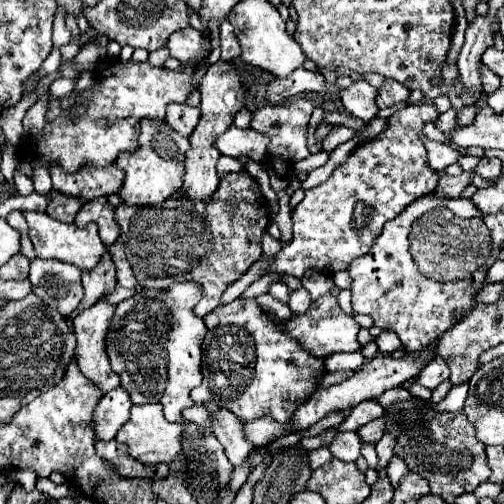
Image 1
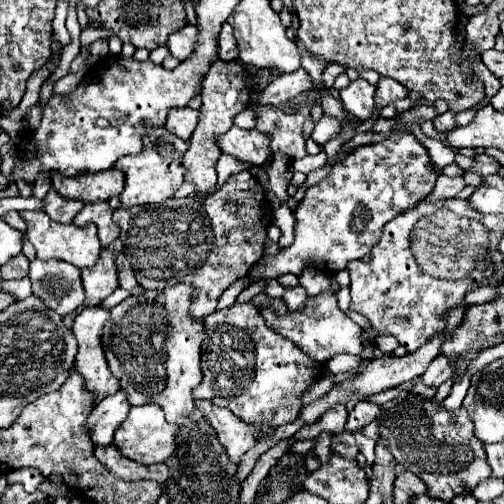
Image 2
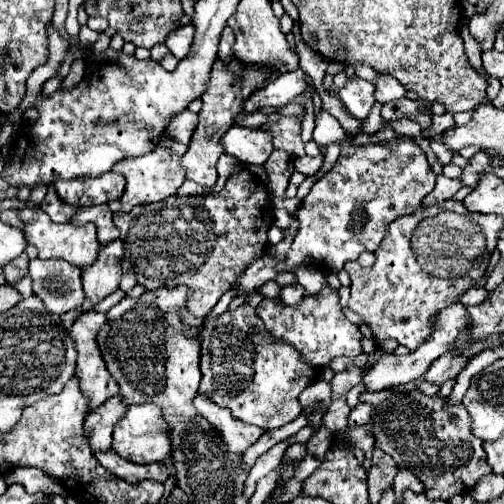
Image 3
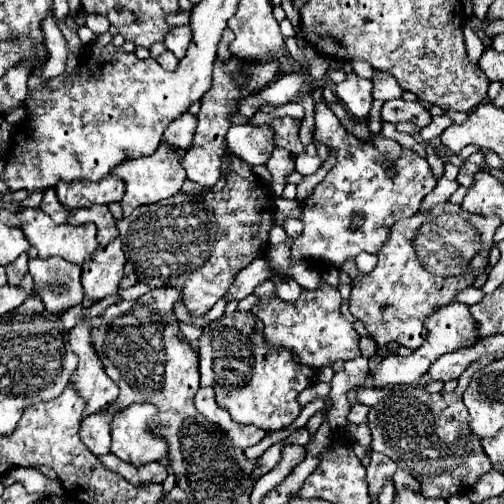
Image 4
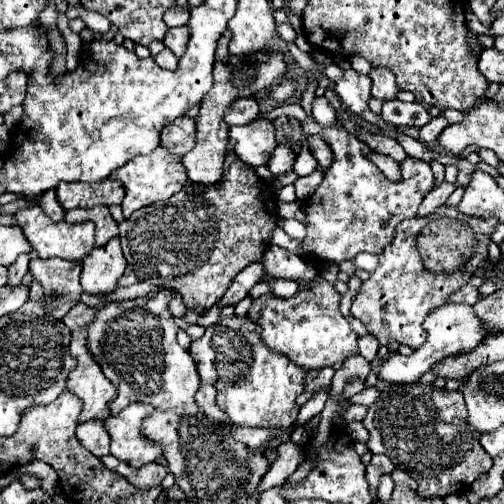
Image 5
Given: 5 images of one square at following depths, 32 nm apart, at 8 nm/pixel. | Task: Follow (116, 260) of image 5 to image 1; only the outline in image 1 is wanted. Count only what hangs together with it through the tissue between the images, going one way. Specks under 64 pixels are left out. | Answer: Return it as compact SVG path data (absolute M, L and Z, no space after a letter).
M108 250L100 258L100 264L92 268L92 272L82 272L82 286L84 286L84 300L78 306L78 310L90 308L92 304L96 304L96 300L100 300L100 296L110 294L116 288L116 266Z

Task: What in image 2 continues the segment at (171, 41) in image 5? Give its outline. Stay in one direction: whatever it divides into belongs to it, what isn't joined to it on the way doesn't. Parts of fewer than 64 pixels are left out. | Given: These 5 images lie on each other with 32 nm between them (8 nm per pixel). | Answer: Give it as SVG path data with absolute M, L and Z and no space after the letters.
M186 24L184 28L172 32L172 36L166 42L170 54L176 56L178 60L186 60L188 56L192 56L192 52L196 50L196 44L198 44L198 30L192 24Z

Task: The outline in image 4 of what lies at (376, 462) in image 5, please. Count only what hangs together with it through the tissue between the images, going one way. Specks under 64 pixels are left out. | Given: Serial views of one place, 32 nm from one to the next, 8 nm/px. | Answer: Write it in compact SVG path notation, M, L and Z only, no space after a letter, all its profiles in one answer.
M372 452L372 460L370 460L368 468L366 468L366 474L368 474L366 478L368 478L372 500L378 498L378 492L380 492L380 488L384 484L384 478L386 476L392 476L396 472L396 468L398 466L388 456L382 456L378 452Z

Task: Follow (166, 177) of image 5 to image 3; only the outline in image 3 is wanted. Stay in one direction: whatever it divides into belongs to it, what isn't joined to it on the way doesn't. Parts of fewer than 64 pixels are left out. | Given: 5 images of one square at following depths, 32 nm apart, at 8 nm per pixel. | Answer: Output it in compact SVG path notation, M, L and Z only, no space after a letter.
M162 134L162 140L156 144L156 148L150 154L138 156L138 158L124 158L120 160L114 168L114 172L122 174L126 178L126 190L122 196L122 212L130 212L138 204L150 204L150 202L160 202L168 196L174 196L182 182L186 180L184 168L180 166L180 150L178 144L168 140Z

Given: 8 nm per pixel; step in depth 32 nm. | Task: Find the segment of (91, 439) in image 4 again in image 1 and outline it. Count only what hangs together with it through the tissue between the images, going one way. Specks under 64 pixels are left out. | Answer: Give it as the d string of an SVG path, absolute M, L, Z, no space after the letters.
M116 388L102 396L102 400L96 406L96 412L92 416L94 424L94 438L108 442L116 436L120 426L128 420L132 402L124 388Z

